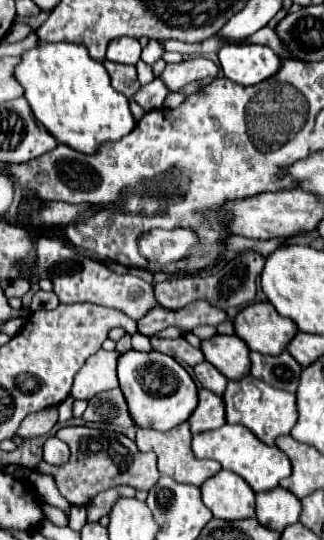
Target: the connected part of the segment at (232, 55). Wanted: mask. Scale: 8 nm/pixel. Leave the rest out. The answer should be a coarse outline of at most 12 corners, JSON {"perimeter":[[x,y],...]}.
{"perimeter":[[229,44],[225,78],[251,86],[273,76],[281,58],[269,46]]}

